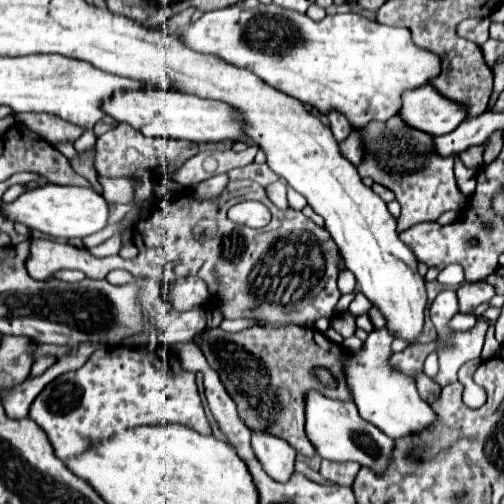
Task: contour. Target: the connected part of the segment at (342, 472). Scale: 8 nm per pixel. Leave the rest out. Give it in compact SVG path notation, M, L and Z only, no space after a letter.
M323 459L319 473L321 473L327 481L331 481L331 483L349 487L349 485L353 483L353 479L355 479L355 475L357 475L359 469L361 469L359 463L337 463L337 461Z

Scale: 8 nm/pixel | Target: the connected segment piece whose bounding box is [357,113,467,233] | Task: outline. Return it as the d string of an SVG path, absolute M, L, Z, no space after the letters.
M393 115L387 121L371 121L361 127L361 141L365 147L363 161L357 165L361 177L371 177L375 183L391 189L401 205L401 217L397 219L397 231L405 231L417 223L437 221L441 213L451 209L463 209L467 197L459 191L453 175L453 157L441 157L435 151L433 135L409 127L401 115Z

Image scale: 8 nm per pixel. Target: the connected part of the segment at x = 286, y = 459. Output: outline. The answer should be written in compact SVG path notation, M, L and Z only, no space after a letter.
M253 431L251 445L253 445L255 455L261 459L265 473L271 479L287 481L291 477L297 451L287 441L265 431Z

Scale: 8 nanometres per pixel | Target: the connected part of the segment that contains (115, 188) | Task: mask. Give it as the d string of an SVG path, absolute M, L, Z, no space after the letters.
M99 177L99 183L103 185L105 193L103 197L107 201L119 201L119 203L129 203L133 199L133 185L135 179L119 177L119 179L109 179L109 177Z

